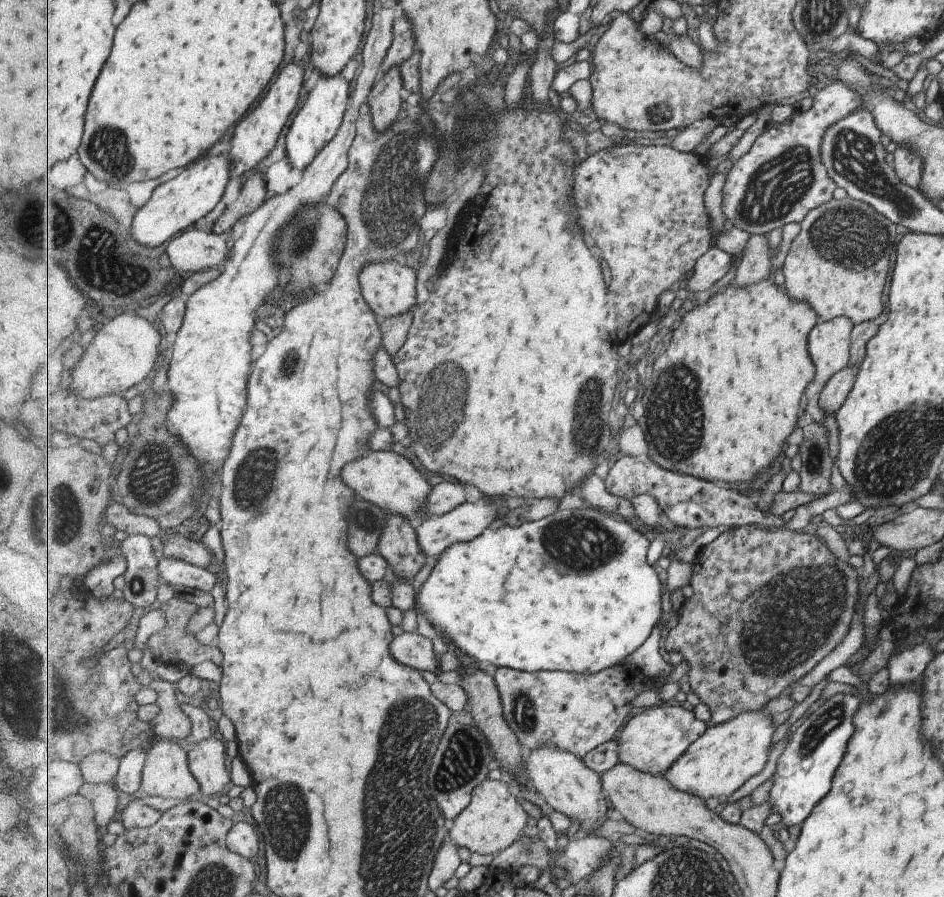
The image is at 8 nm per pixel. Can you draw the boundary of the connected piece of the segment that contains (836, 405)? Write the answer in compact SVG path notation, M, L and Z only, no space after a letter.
M846 365L838 374L833 374L833 378L830 378L825 390L822 390L818 398L818 404L820 404L824 414L828 413L834 416L844 404L850 391L854 388L858 368L860 368L860 365Z

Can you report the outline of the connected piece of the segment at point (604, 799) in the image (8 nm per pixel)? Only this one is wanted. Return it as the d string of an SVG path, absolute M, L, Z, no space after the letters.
M547 743L546 746L532 751L532 756L526 762L526 774L531 786L540 794L544 795L549 805L549 810L562 812L572 822L579 821L580 830L587 834L596 834L596 831L608 820L606 813L609 798L604 790L602 774L592 770L584 758L560 750L558 746Z

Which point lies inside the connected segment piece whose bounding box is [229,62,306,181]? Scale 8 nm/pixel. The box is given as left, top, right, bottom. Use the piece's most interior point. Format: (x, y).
(257, 136)

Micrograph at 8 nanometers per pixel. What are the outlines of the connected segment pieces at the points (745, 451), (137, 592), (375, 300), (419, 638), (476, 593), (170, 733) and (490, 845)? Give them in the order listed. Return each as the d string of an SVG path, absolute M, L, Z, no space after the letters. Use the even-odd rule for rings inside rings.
M768 278L764 282L758 282L758 284L750 284L746 288L736 286L735 283L728 284L722 292L710 297L704 305L696 306L696 308L686 313L682 324L674 332L668 350L655 361L651 376L653 383L650 385L650 396L648 396L648 400L644 405L646 412L640 418L646 438L648 438L649 453L652 458L662 464L664 468L668 468L668 470L684 472L684 474L690 474L690 476L696 476L696 478L704 478L721 484L726 482L727 484L742 486L742 484L752 484L754 480L758 480L784 454L784 450L788 446L788 440L796 432L798 422L802 418L806 386L812 382L812 378L816 373L816 367L810 360L812 356L808 354L808 334L812 332L813 327L819 320L820 318L814 312L814 308L808 302L794 300L786 286L777 285L772 278Z
M144 534L129 536L122 542L121 551L129 557L129 568L124 574L124 598L136 608L152 608L149 606L158 602L158 588L163 582L161 558L152 548L152 538Z
M404 260L370 262L362 272L361 281L366 300L382 322L417 310L414 306L418 304L418 271L404 264Z
M405 632L398 636L392 644L392 654L400 662L421 671L428 670L438 675L442 670L434 640L419 633Z
M587 504L580 508L559 509L557 513L550 515L550 518L546 517L544 520L538 520L538 522L524 523L518 527L494 525L488 528L480 538L476 538L472 542L458 542L450 550L446 550L427 581L421 586L416 607L422 608L424 616L436 626L440 634L446 634L456 648L460 648L468 656L476 658L484 667L495 669L506 667L532 673L564 671L576 674L598 674L613 666L622 665L625 658L636 652L650 638L654 628L658 626L658 621L662 618L664 586L662 586L660 574L648 562L648 552L650 552L652 541L645 534L646 527L638 521L624 519L617 514L610 514L606 510L594 508L594 506ZM550 548L568 550L568 560L558 558L556 554L550 552Z
M159 677L151 681L149 686L160 696L156 702L160 712L153 721L158 736L162 736L163 739L170 738L170 740L185 739L190 736L195 725L192 724L192 718L186 714L173 683Z
M506 777L503 780L488 778L474 791L472 804L455 820L450 840L479 854L495 856L508 850L514 842L518 842L524 836L524 830L530 822L530 814L526 812L518 797L519 794Z

